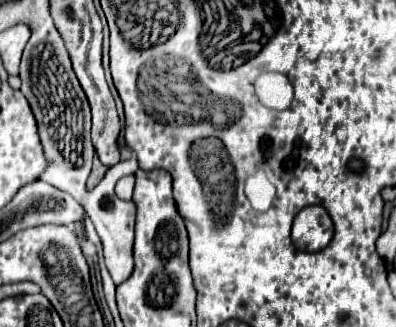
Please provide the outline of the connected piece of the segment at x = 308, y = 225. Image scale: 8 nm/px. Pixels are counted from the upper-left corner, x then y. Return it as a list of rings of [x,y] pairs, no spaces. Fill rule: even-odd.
[[[305,207],[293,221],[291,237],[293,245],[301,251],[321,251],[333,239],[333,221],[323,207]]]

